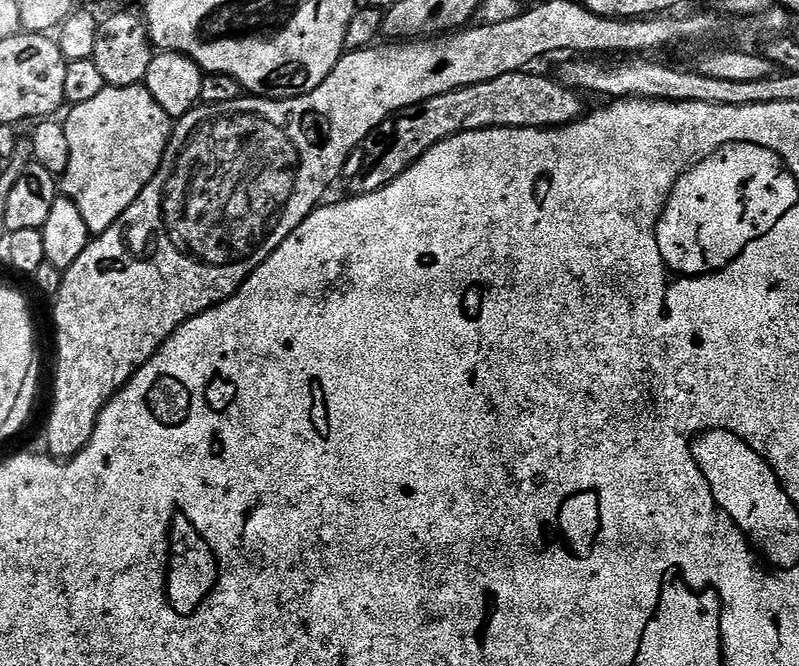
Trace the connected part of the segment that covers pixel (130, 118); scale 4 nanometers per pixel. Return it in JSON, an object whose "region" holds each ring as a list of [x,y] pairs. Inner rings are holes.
{"region":[[[138,84],[129,88],[106,86],[102,94],[90,98],[90,102],[71,105],[70,111],[72,113],[68,120],[63,121],[66,142],[70,146],[70,166],[66,166],[58,188],[67,199],[74,202],[74,206],[78,206],[89,233],[99,234],[105,232],[132,205],[150,178],[154,178],[172,134],[173,121],[166,110],[154,102],[150,90]]]}

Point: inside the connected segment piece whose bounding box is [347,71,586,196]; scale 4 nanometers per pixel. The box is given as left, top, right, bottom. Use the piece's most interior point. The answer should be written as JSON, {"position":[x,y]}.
{"position":[516,100]}

